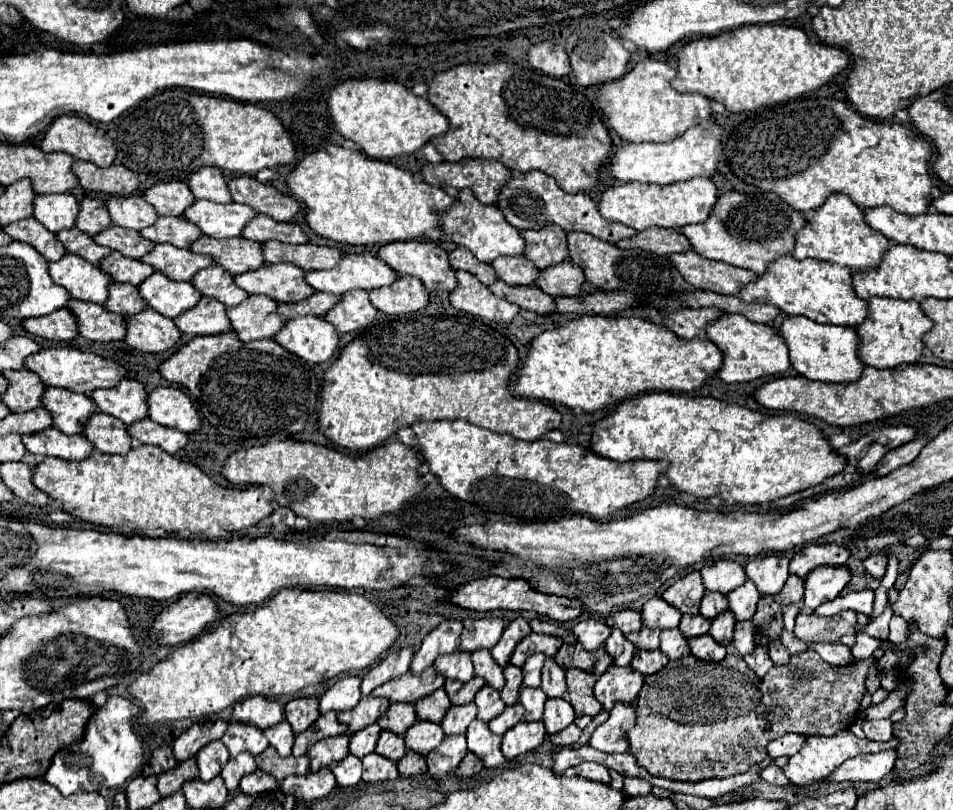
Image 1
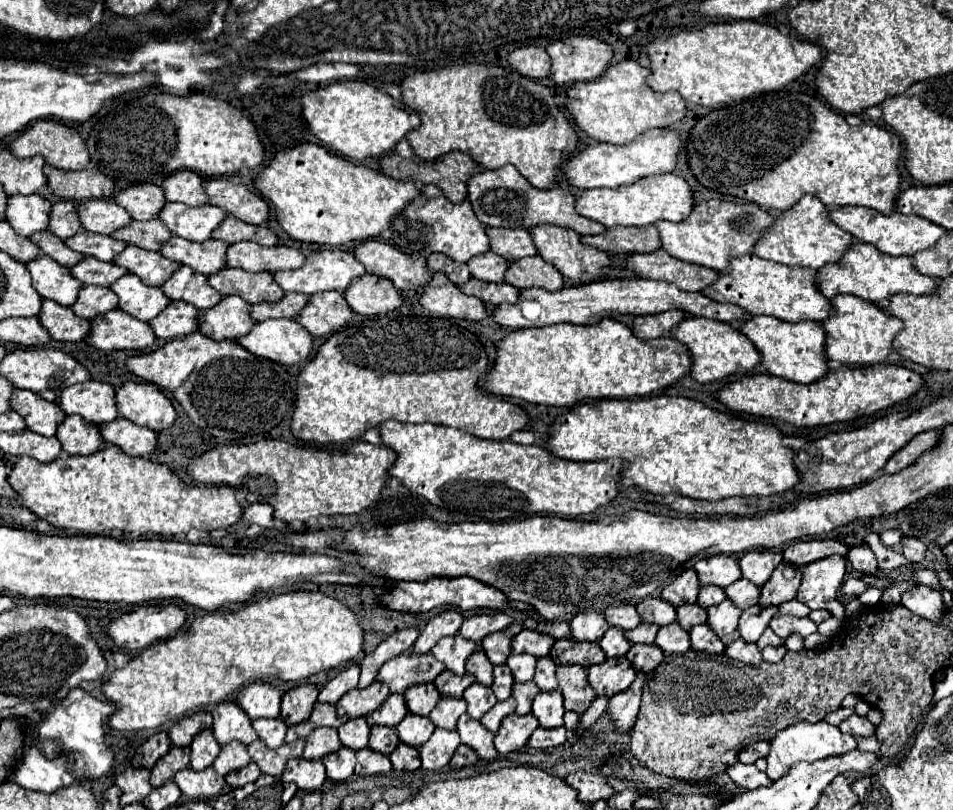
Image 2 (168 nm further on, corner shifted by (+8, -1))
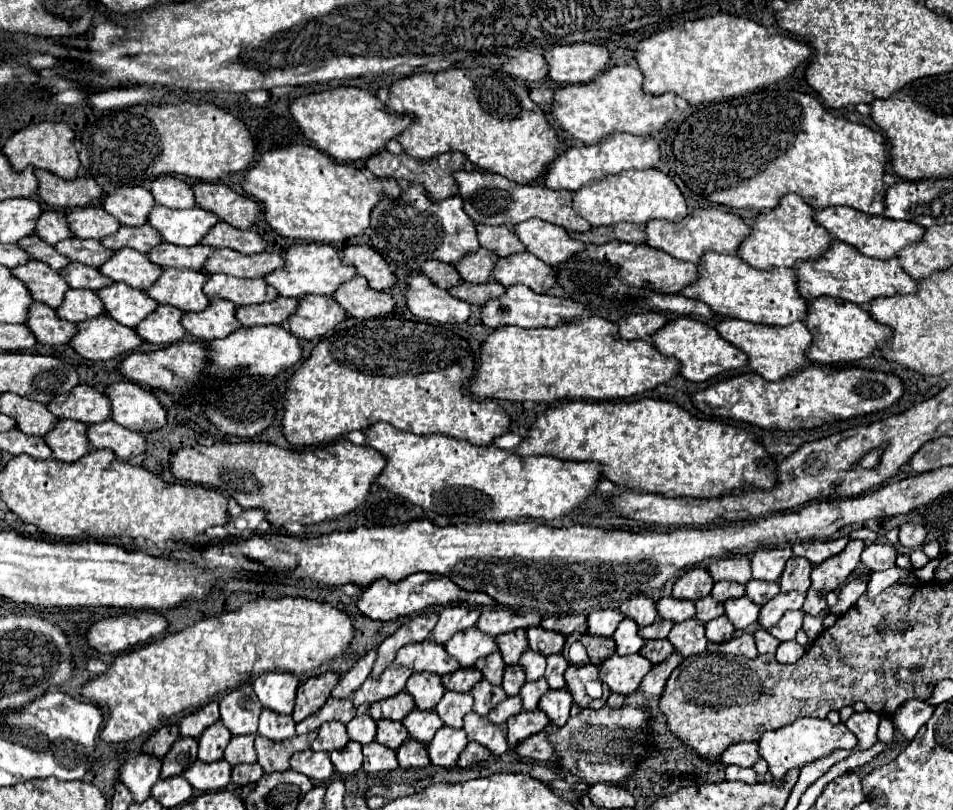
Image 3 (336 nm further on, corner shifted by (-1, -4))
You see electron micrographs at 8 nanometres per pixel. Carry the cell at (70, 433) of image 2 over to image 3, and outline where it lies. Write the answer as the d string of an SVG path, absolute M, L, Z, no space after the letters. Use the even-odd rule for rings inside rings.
M60 420L58 426L44 436L46 444L54 452L54 458L62 462L76 462L86 452L90 452L86 428L88 428L86 424L76 420Z

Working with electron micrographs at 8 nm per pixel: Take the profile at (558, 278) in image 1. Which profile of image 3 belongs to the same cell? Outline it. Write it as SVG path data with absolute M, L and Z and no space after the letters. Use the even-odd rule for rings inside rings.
M530 252L500 258L492 272L492 278L504 286L524 284L534 292L548 292L558 282L558 276L554 276L554 268L544 264Z

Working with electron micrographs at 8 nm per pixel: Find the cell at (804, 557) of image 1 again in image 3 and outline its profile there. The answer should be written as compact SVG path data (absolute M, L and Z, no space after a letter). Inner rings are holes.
M836 538L836 540L824 540L824 542L820 542L820 540L816 540L816 542L798 542L798 544L792 546L792 552L794 552L794 556L802 556L810 564L816 566L816 564L840 554L846 548L848 542L850 542L850 538Z

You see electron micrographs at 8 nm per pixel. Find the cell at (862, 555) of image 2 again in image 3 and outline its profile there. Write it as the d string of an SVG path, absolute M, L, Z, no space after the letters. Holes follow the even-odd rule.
M870 544L864 548L862 552L862 564L870 570L870 572L878 572L878 570L888 570L896 564L896 550L892 544Z

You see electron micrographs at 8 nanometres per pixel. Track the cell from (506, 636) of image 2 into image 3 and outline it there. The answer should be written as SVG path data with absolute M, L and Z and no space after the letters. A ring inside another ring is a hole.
M514 630L508 634L496 636L496 644L500 648L500 654L506 664L518 664L518 658L522 652L528 650L528 640L526 640L526 630Z

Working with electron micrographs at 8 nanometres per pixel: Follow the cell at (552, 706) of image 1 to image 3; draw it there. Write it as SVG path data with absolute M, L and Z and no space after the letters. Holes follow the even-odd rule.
M568 688L562 690L548 690L542 698L538 708L546 712L550 722L554 726L564 726L570 718L570 708L572 708L572 696Z

